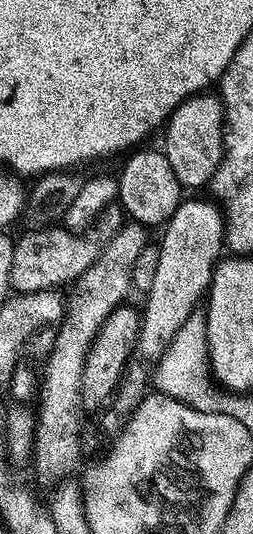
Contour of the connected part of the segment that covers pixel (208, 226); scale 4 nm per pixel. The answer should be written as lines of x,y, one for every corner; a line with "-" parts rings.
183,200
161,230
162,241
158,245
160,264
152,287
145,294
146,310
140,313
137,350
144,353
161,354
167,341
184,324
199,306
198,299
207,294
214,278
214,267
220,259
218,252
224,249
224,218
213,200

